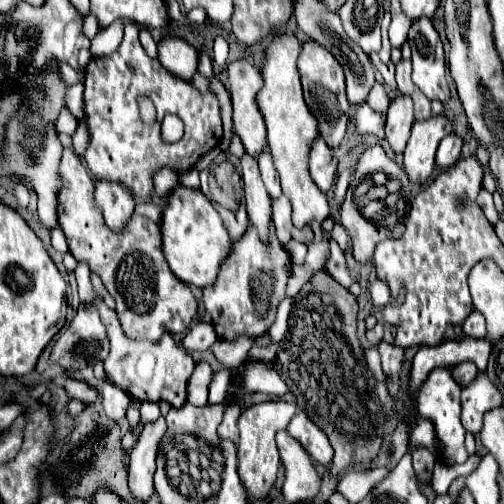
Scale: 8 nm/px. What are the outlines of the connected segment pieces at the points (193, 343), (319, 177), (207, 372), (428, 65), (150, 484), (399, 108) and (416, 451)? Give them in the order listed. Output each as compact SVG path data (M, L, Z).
M194 321L192 327L188 329L186 337L184 337L184 347L192 353L192 351L206 351L214 341L216 341L216 333L214 327L210 323L204 321Z
M318 137L310 151L310 175L320 191L328 193L336 179L336 157L322 137Z
M206 361L196 363L196 369L188 381L188 403L204 407L208 403L208 385L212 381L212 369Z
M428 17L414 21L408 33L408 43L412 47L412 81L428 97L446 103L450 99L450 89L446 81L444 51L440 35L432 27Z
M160 417L156 423L146 423L134 449L130 451L128 463L128 487L136 501L146 503L154 495L154 473L156 473L156 451L166 431L166 421Z
M402 95L390 103L388 119L386 119L386 141L390 143L394 153L402 153L406 141L410 137L410 129L414 123L412 99Z
M422 445L410 449L410 455L412 455L412 467L414 467L416 481L418 483L430 483L436 457L430 453L430 449L426 449Z

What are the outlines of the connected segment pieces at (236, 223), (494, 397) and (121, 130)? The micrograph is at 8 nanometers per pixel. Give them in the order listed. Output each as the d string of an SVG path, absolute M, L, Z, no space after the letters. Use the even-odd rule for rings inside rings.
M240 203L238 211L228 211L224 207L218 207L218 213L220 213L220 217L224 221L224 227L228 229L232 241L238 241L244 235L244 231L248 229L248 225L250 225L246 209L244 209L244 203Z
M478 373L474 381L462 387L462 421L466 431L480 431L482 415L494 407L502 407L502 399L484 373Z
M132 23L126 25L122 45L118 47L116 53L112 53L110 57L92 57L90 63L86 65L84 77L86 77L84 79L84 85L86 85L84 111L86 111L88 129L90 129L90 147L84 155L84 161L96 179L118 181L120 185L124 185L138 197L150 199L152 197L152 175L158 169L170 167L170 169L176 169L178 173L184 173L184 171L192 169L202 155L206 155L210 149L214 149L222 137L222 121L220 121L218 101L216 101L214 93L200 93L190 81L184 81L184 79L168 73L168 69L164 69L158 59L148 57L138 41L138 25L132 25ZM140 95L150 97L156 107L156 123L154 125L146 125L140 117L140 111L138 111ZM166 113L178 115L184 123L184 137L176 143L164 143L160 139L160 119Z

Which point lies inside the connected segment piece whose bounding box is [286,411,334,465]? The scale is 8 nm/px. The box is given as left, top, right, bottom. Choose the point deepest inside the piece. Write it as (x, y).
(316, 444)

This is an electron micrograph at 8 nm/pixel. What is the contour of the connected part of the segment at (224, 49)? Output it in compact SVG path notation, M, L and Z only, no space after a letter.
M217 36L214 40L212 48L213 61L218 66L225 66L228 59L229 46L226 39L222 36Z

